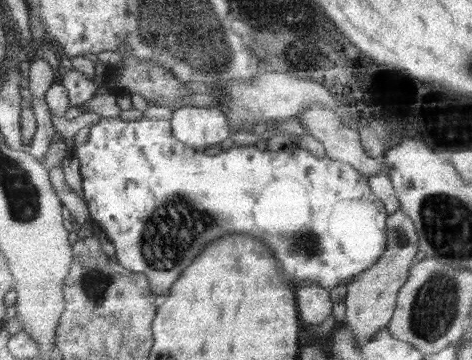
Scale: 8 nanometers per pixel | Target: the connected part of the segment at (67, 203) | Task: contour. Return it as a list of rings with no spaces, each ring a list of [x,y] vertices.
[[[58,165],[49,170],[51,174],[52,184],[55,186],[56,192],[59,194],[60,200],[63,205],[69,209],[69,212],[76,222],[84,225],[90,218],[90,209],[86,198],[78,196],[64,180],[64,170],[62,170],[62,165]]]

